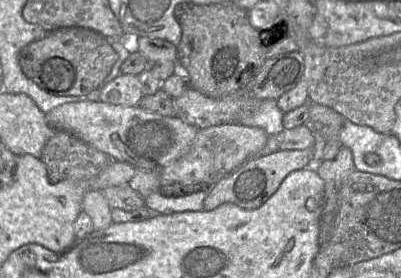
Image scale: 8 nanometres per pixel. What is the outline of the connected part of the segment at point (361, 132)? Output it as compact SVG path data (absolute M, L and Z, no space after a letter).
M345 119L339 133L342 146L352 152L354 169L365 172L364 157L366 154L375 153L381 145L385 135L374 131L368 126L356 125Z

